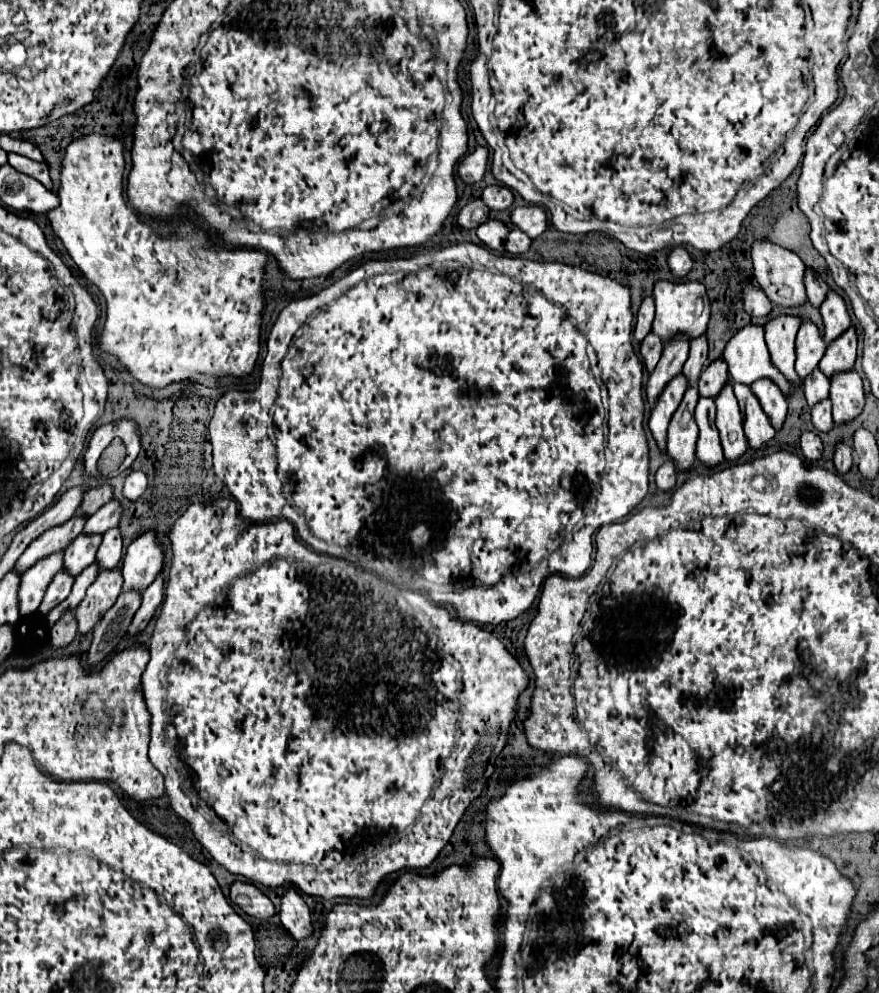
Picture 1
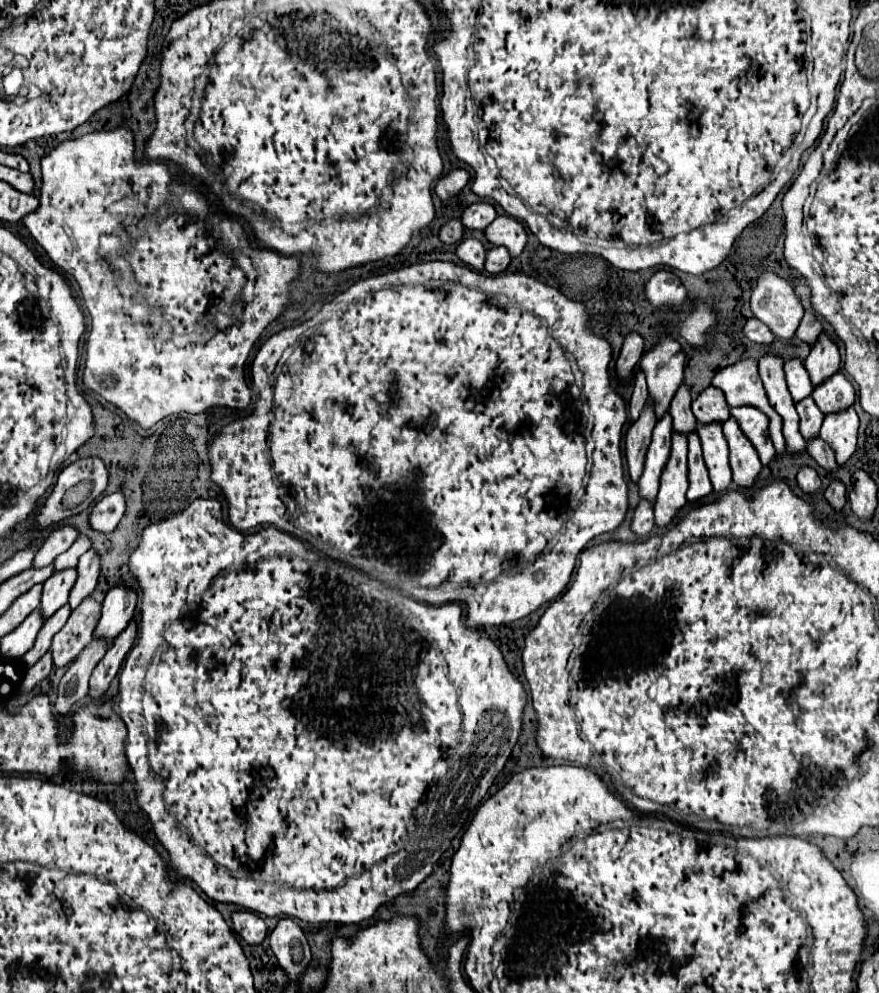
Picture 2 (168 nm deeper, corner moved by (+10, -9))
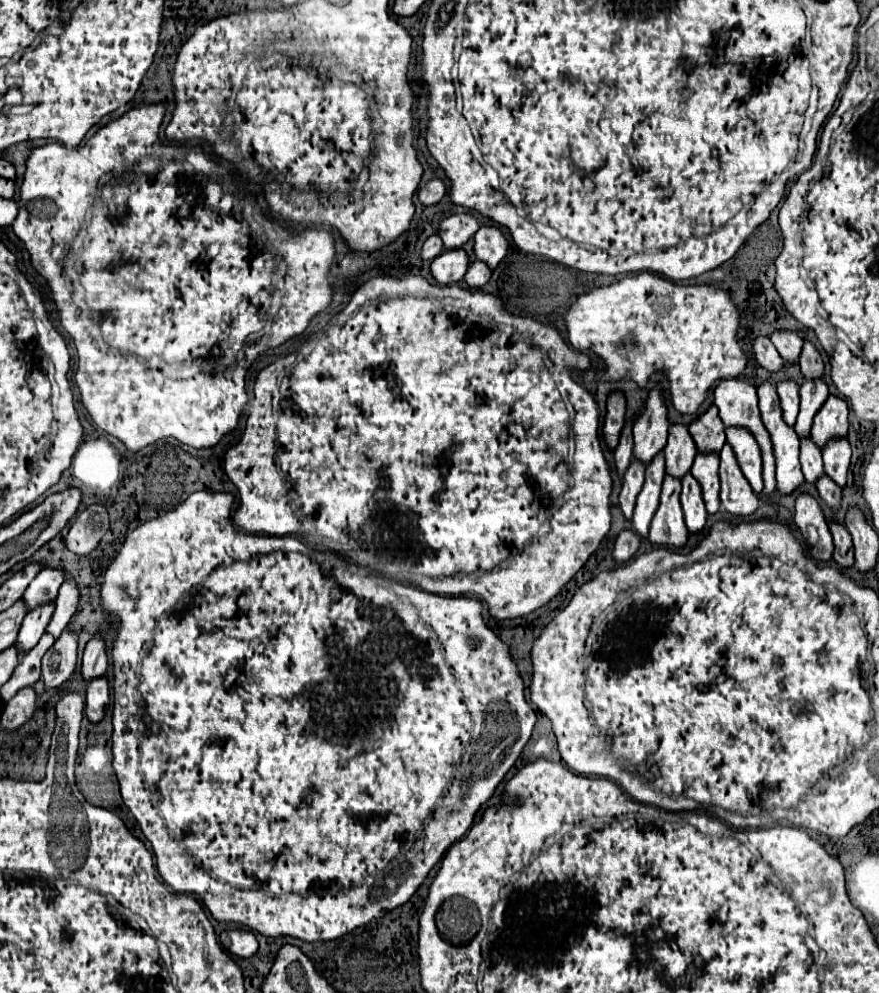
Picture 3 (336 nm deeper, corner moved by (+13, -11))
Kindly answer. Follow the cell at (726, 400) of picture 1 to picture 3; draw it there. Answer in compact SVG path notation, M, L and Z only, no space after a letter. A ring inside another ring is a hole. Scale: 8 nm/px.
M698 453L692 465L692 475L702 485L702 497L708 513L716 513L720 509L720 453Z

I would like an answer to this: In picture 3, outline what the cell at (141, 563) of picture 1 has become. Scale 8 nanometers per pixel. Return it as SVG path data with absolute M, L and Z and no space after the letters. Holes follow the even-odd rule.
M98 631L84 649L82 657L82 675L86 681L104 675L108 669L108 653L106 653L106 637L102 631Z

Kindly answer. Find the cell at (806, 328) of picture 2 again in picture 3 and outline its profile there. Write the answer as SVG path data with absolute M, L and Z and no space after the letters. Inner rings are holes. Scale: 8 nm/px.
M804 341L798 363L800 363L800 369L806 379L816 379L816 377L822 377L822 373L824 373L822 355L818 353L818 349L814 347L812 341Z

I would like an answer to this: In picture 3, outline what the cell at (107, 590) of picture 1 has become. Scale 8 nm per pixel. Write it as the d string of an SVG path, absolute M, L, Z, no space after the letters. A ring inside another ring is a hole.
M64 629L58 641L42 659L42 679L46 687L60 687L74 673L78 653L78 633Z

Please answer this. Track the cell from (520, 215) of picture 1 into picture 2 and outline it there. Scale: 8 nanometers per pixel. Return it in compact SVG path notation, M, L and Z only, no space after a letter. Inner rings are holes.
M497 217L485 229L485 237L495 247L507 247L511 257L517 257L527 243L525 227L513 217Z

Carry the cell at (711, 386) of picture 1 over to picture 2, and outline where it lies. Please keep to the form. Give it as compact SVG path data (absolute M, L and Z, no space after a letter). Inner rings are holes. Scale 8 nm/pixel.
M707 387L693 403L691 403L695 419L703 423L723 423L729 419L729 407L725 403L725 395L719 389Z

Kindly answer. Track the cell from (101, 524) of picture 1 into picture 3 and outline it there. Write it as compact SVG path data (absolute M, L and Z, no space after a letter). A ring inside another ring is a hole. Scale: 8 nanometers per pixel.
M44 567L34 581L28 585L22 599L26 601L28 609L34 609L46 601L52 601L58 595L60 585L64 583L64 569L62 567Z

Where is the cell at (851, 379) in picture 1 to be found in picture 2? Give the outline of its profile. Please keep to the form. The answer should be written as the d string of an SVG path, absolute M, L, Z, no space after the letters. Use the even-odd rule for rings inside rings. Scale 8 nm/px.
M853 407L845 409L843 413L825 415L819 437L835 451L839 465L845 465L849 457L855 453L857 427L859 427L859 417Z

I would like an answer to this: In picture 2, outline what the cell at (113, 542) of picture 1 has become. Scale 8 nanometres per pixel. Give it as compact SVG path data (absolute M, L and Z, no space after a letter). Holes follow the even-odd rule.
M87 551L81 555L79 563L77 563L77 581L69 593L69 607L75 609L85 597L89 597L97 585L99 579L99 571L101 571L101 561L99 555L95 551Z

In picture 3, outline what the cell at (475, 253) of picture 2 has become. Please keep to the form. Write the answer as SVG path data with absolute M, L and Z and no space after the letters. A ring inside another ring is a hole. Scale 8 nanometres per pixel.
M450 249L450 251L444 251L442 255L438 255L432 261L430 269L432 269L432 277L436 283L450 285L450 283L462 281L468 267L470 267L468 253L464 249Z

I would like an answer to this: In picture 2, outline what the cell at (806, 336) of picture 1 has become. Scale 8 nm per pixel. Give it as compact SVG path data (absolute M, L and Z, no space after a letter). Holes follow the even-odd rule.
M799 359L787 361L785 363L785 379L789 385L789 393L793 397L793 403L799 403L801 399L811 395L813 387L811 387L809 373L803 367L803 361L799 361Z

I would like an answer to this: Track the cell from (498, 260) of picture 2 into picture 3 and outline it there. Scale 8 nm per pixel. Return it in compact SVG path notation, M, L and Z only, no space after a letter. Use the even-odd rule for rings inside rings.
M474 261L464 277L464 281L468 283L468 287L476 289L476 287L482 287L484 283L488 283L488 279L492 277L492 271L490 267L484 263L484 261Z

